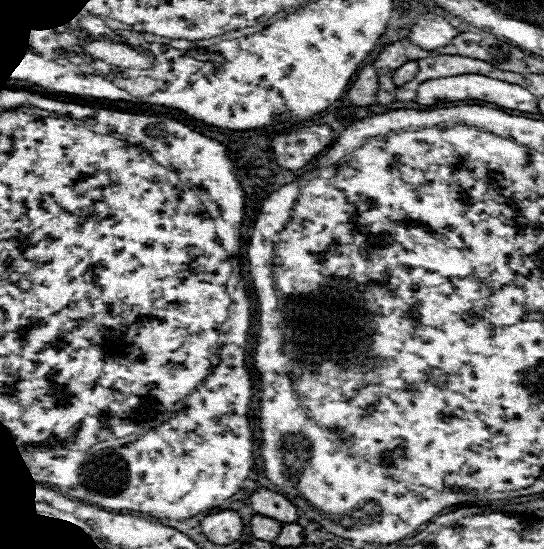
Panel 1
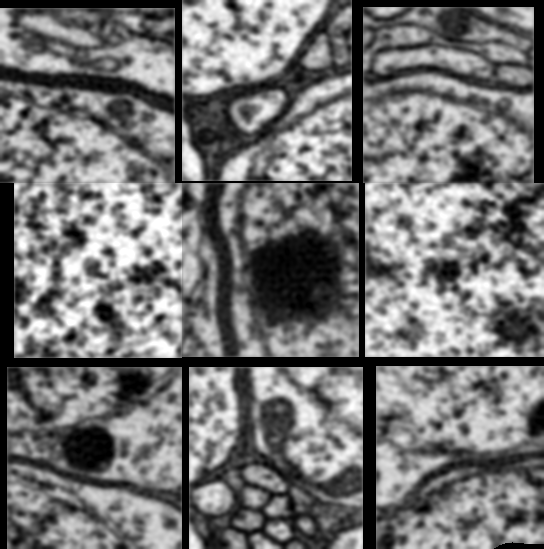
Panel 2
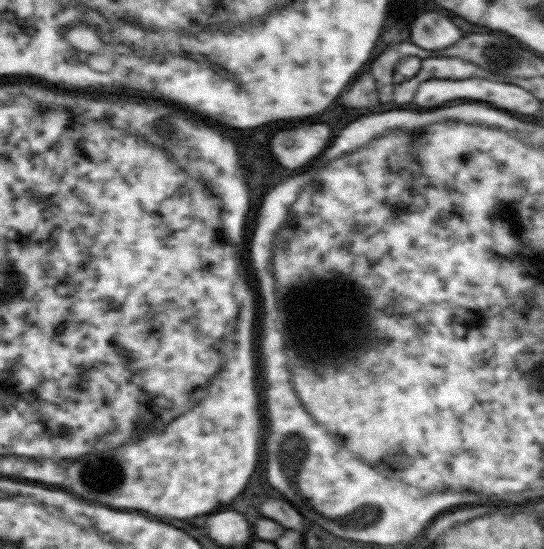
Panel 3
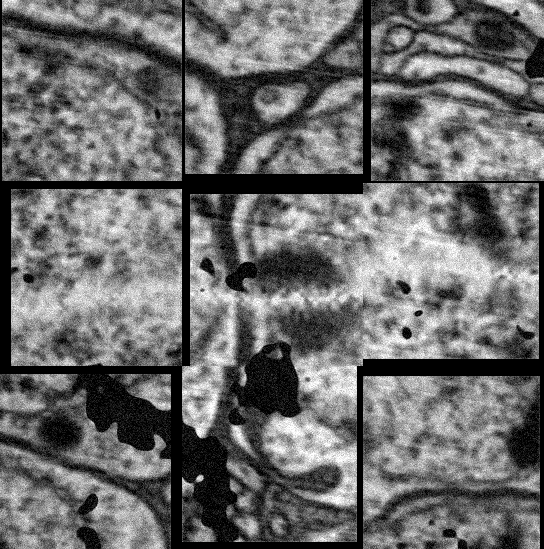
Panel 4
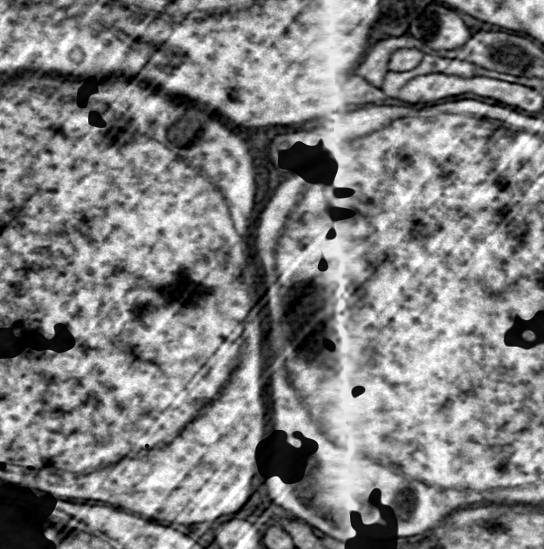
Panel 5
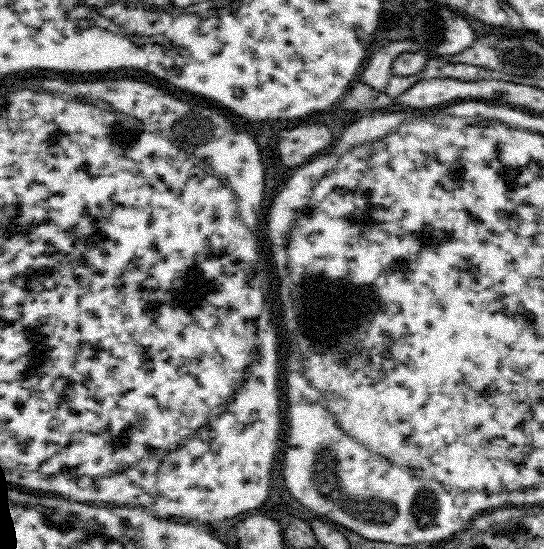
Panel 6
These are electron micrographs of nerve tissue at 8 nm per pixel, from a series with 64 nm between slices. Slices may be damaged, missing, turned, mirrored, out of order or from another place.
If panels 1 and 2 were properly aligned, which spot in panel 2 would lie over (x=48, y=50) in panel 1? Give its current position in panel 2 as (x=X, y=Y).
(x=6, y=34)

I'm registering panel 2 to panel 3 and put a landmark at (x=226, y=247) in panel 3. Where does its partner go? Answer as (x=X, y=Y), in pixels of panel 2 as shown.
(x=192, y=207)

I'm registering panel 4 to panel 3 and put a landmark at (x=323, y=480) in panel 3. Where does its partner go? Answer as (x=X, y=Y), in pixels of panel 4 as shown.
(x=284, y=439)

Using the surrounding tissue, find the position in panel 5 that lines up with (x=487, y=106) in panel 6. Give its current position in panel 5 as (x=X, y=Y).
(x=482, y=104)

